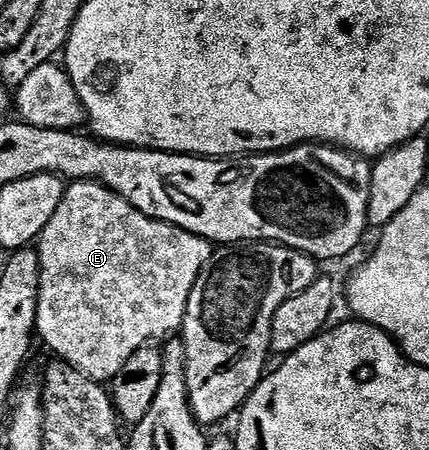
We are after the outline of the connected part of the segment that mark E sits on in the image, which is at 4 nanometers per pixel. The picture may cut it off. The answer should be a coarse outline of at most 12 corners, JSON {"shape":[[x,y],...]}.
{"shape":[[72,181],[38,337],[110,383],[182,327],[212,243]]}

